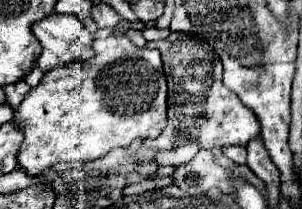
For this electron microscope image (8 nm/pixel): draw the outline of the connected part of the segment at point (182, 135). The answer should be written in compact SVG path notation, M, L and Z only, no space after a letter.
M170 32L168 38L148 42L146 46L160 50L164 74L168 78L168 126L146 146L168 150L170 146L198 142L202 148L224 148L246 146L250 140L260 136L258 118L222 84L222 60L204 38Z

